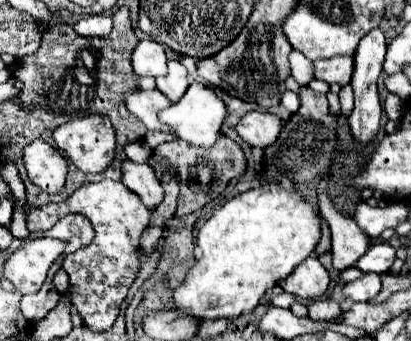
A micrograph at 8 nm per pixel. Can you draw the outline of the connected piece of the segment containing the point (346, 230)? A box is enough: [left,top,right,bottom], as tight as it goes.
[317,180,369,272]

